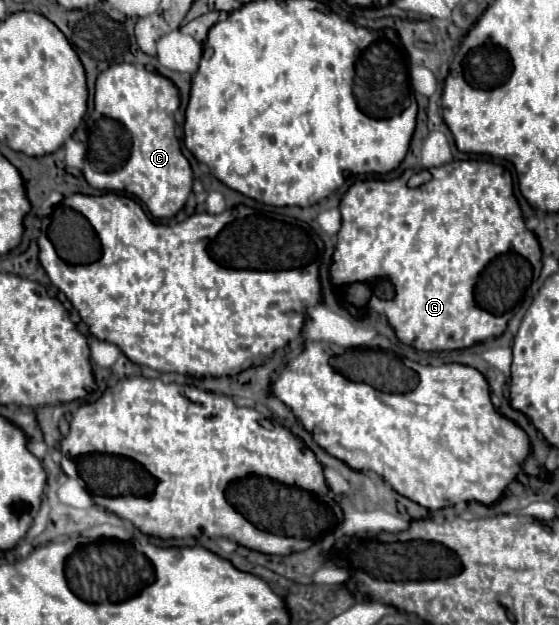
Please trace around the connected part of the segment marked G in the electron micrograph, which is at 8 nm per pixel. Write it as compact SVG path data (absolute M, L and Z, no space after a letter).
M457 160L439 168L431 168L431 182L419 186L419 188L407 188L407 180L415 174L415 170L405 170L399 178L393 180L361 180L351 184L351 188L345 192L339 210L343 216L341 222L341 230L337 234L337 246L333 250L331 256L331 264L329 264L329 280L343 290L356 282L377 282L377 280L385 280L395 288L395 296L391 300L382 300L373 295L369 303L365 307L366 311L377 311L379 314L385 314L389 326L395 330L397 338L403 344L409 344L417 350L423 352L441 352L441 350L461 350L461 348L469 348L477 342L485 342L489 338L497 338L505 332L505 326L509 322L509 318L515 314L515 310L519 308L525 290L531 286L533 279L536 280L540 276L541 248L539 242L535 238L533 232L529 232L525 228L525 220L521 216L519 204L513 196L513 180L509 170L505 170L501 164L495 162L483 162L483 160Z

